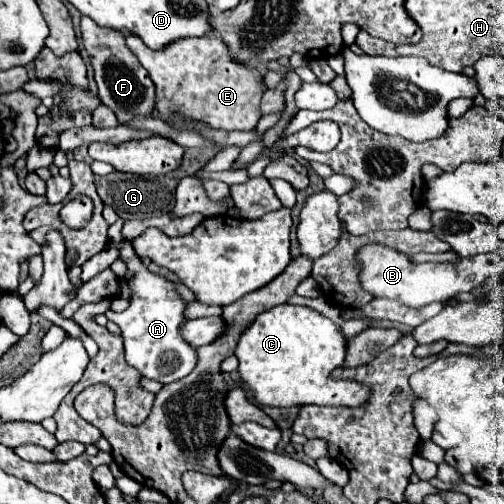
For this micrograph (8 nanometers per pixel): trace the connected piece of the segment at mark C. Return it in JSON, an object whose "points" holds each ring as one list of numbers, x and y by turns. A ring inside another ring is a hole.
{"points":[[280,304,258,314,256,320,240,334,236,346,236,358,240,362,238,374,240,380,252,388,256,400,264,406,304,406,310,402,320,406,360,406,368,398,368,386,352,380,334,380,330,376,334,368,342,366,344,350,346,340,332,320,308,306]]}

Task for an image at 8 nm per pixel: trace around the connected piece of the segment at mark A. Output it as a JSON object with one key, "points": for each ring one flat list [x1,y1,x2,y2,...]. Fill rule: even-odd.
{"points":[[120,240,114,242,120,248,120,258,126,262,128,270,134,272,134,278,128,280,130,288,132,288,132,298,130,298,130,308,126,308,124,312,116,314,116,316,108,316,110,320,114,320,124,336,124,346,126,346,126,362,134,368,140,370,140,374,144,378,150,380,158,380,158,382,172,382,172,380,180,380,186,374,192,372,194,364,196,364,196,350,186,344,180,336,178,336,178,326,186,320,184,318,184,306,186,302,178,296,174,284,165,277,150,274,142,262,140,256,136,254,134,246,130,240],[174,354,174,358,178,360,178,366,172,372,162,372,164,368,164,356]]}

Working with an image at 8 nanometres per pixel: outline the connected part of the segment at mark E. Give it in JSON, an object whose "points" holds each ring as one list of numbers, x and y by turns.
{"points":[[126,34,126,44,148,70,150,80,156,86,156,108,166,122,170,122,170,114,178,112,220,130,254,130,260,118,260,96,264,92,260,84,262,76,254,68,236,64,216,34,202,38,180,38,178,42,170,42,170,46,156,52,150,50,140,38,134,38,134,34]]}

